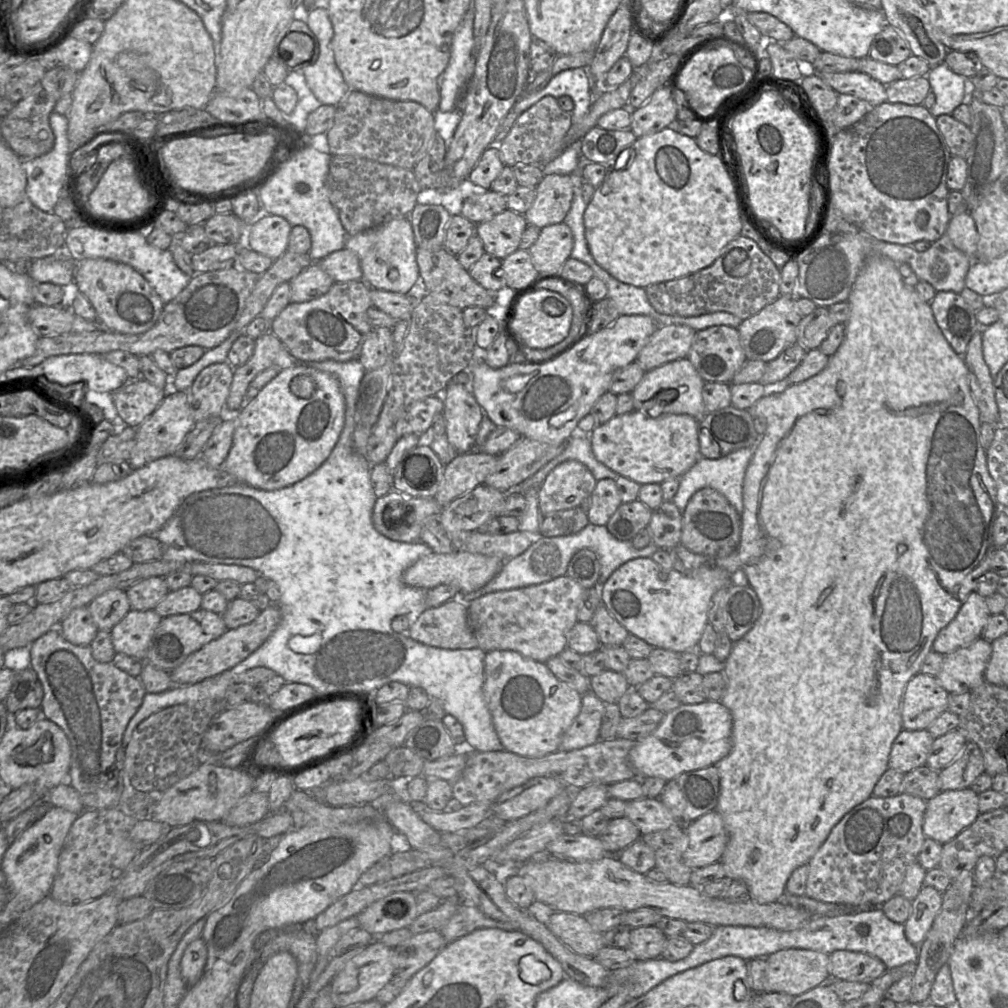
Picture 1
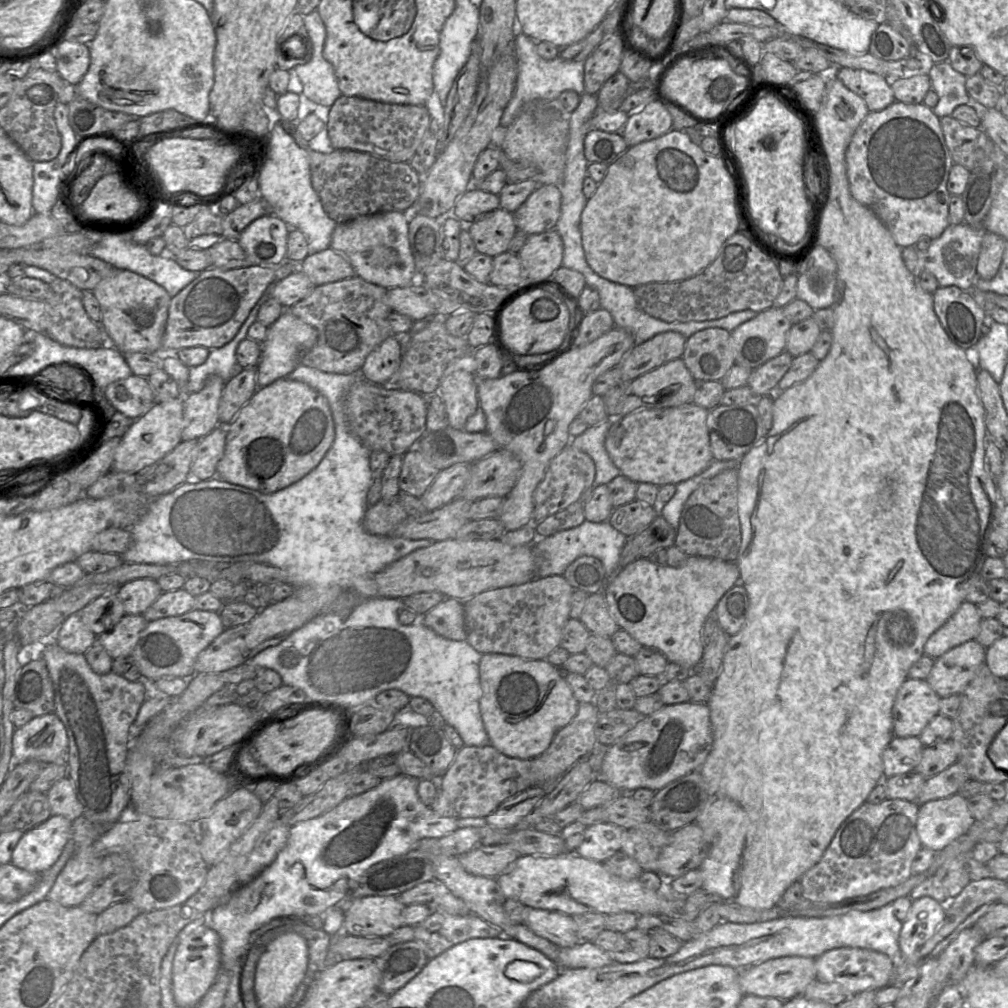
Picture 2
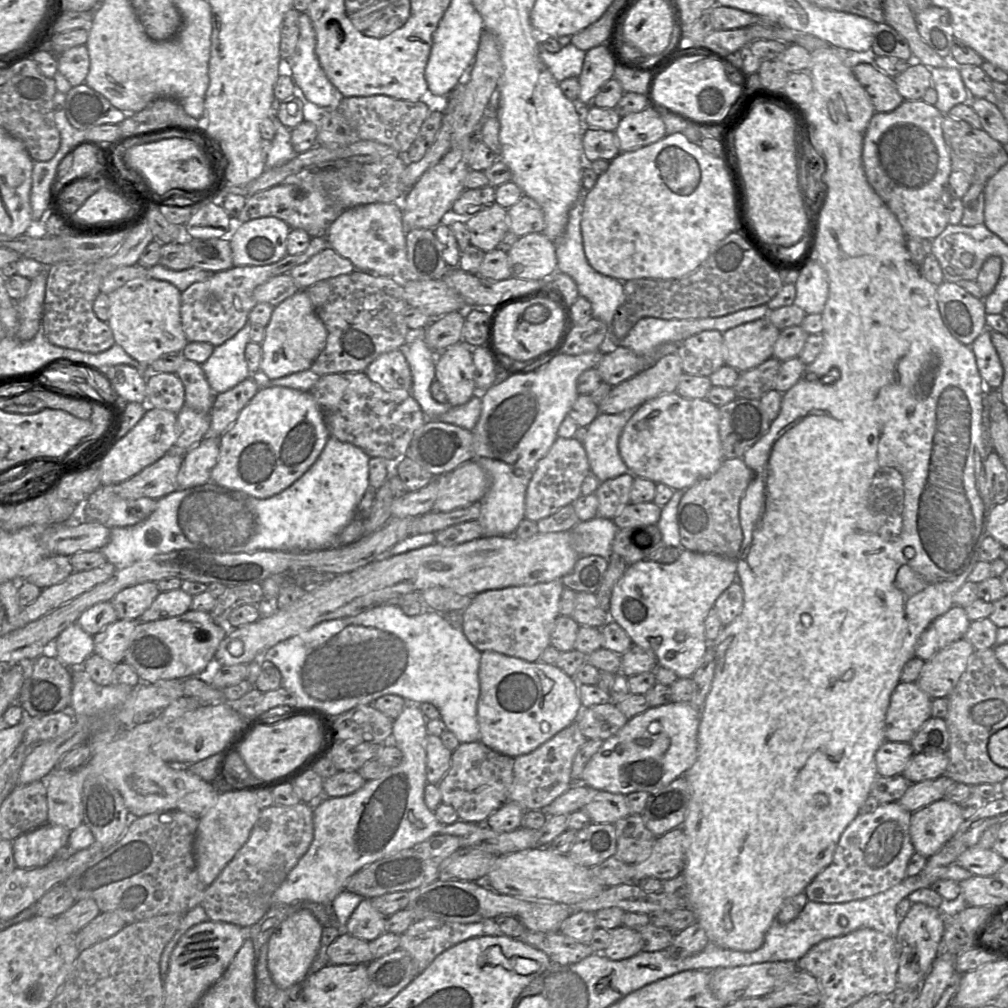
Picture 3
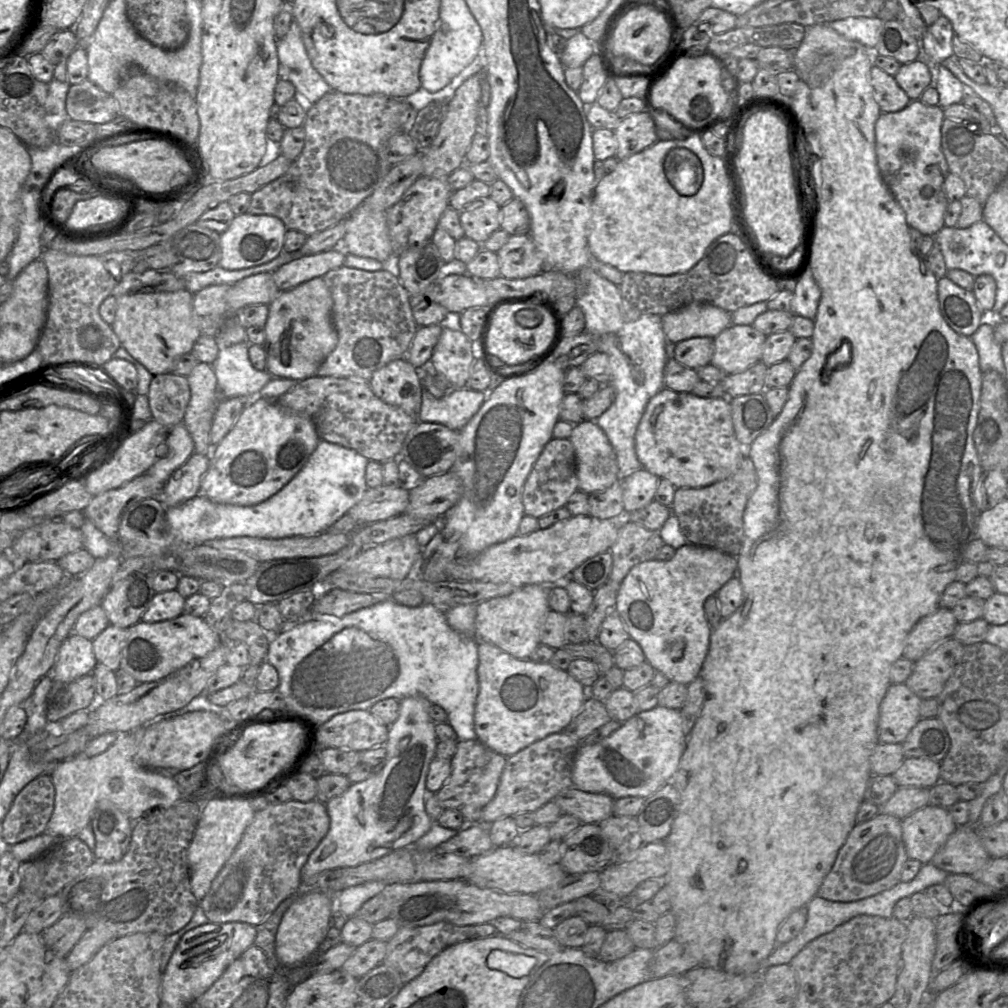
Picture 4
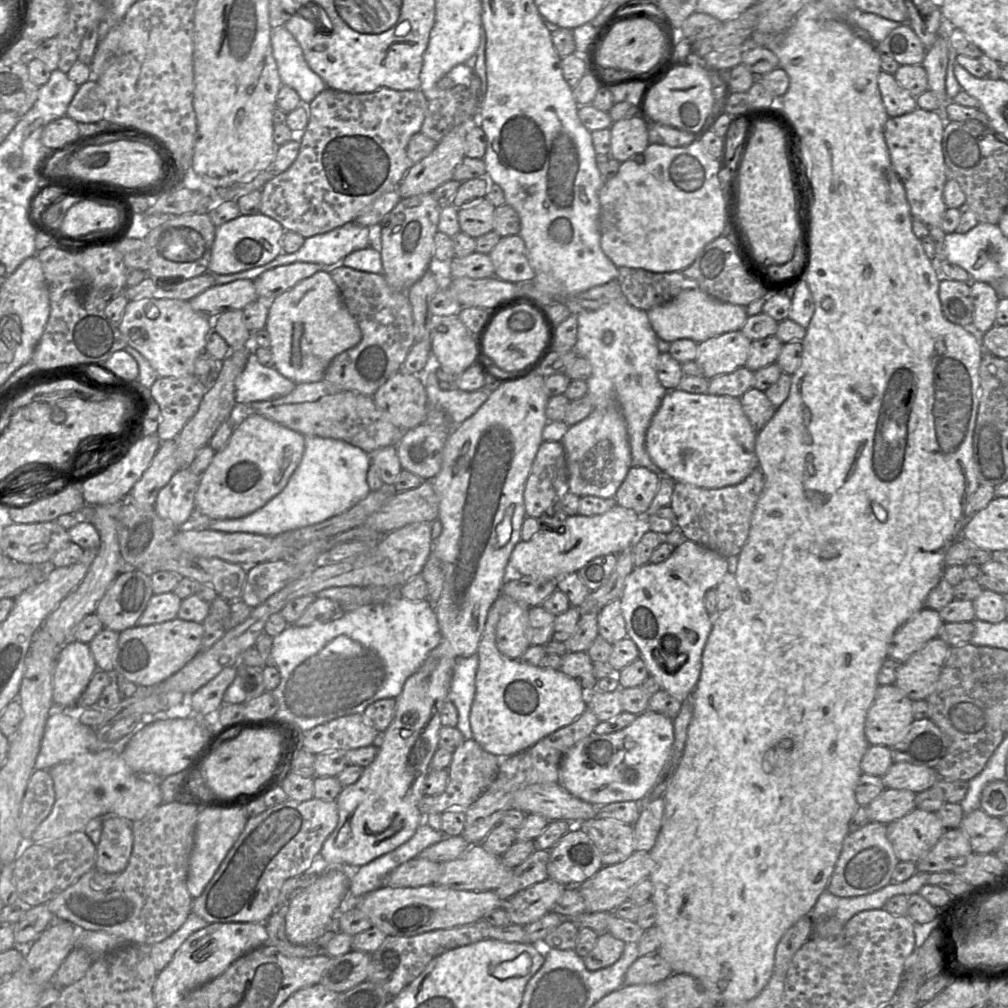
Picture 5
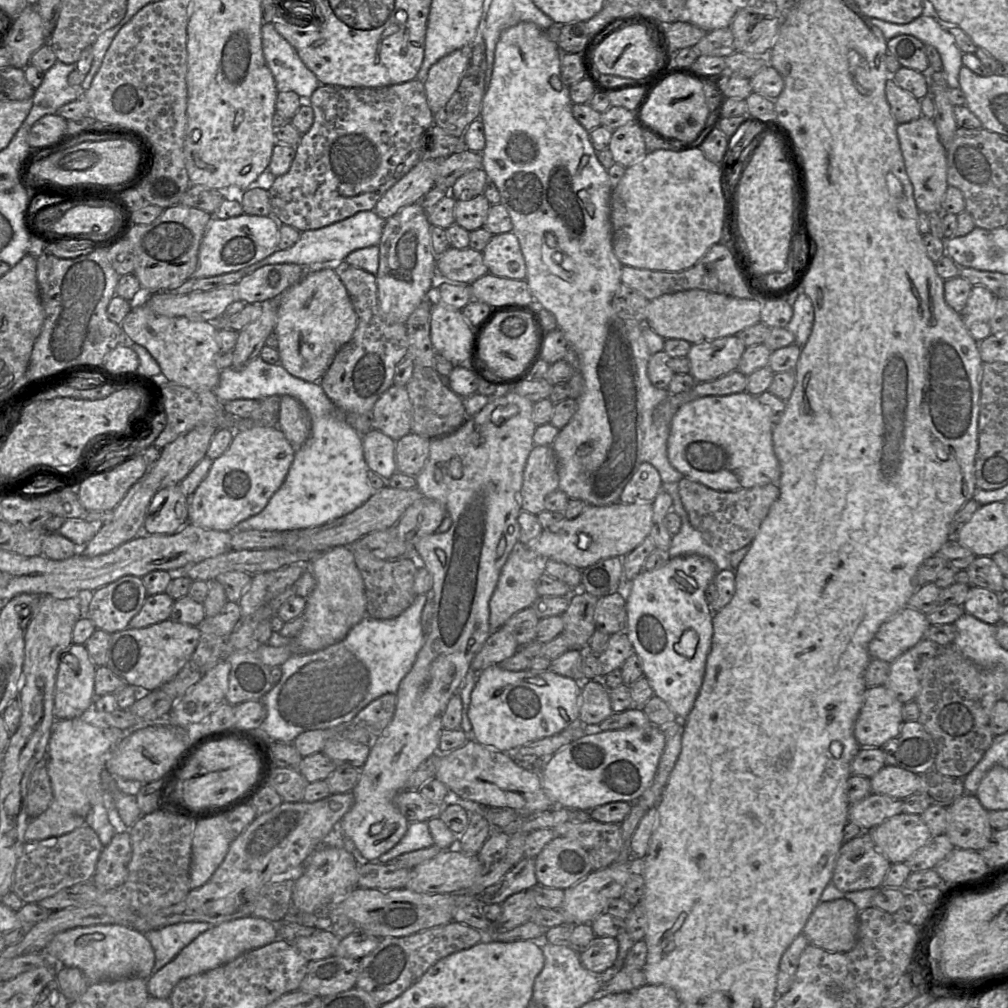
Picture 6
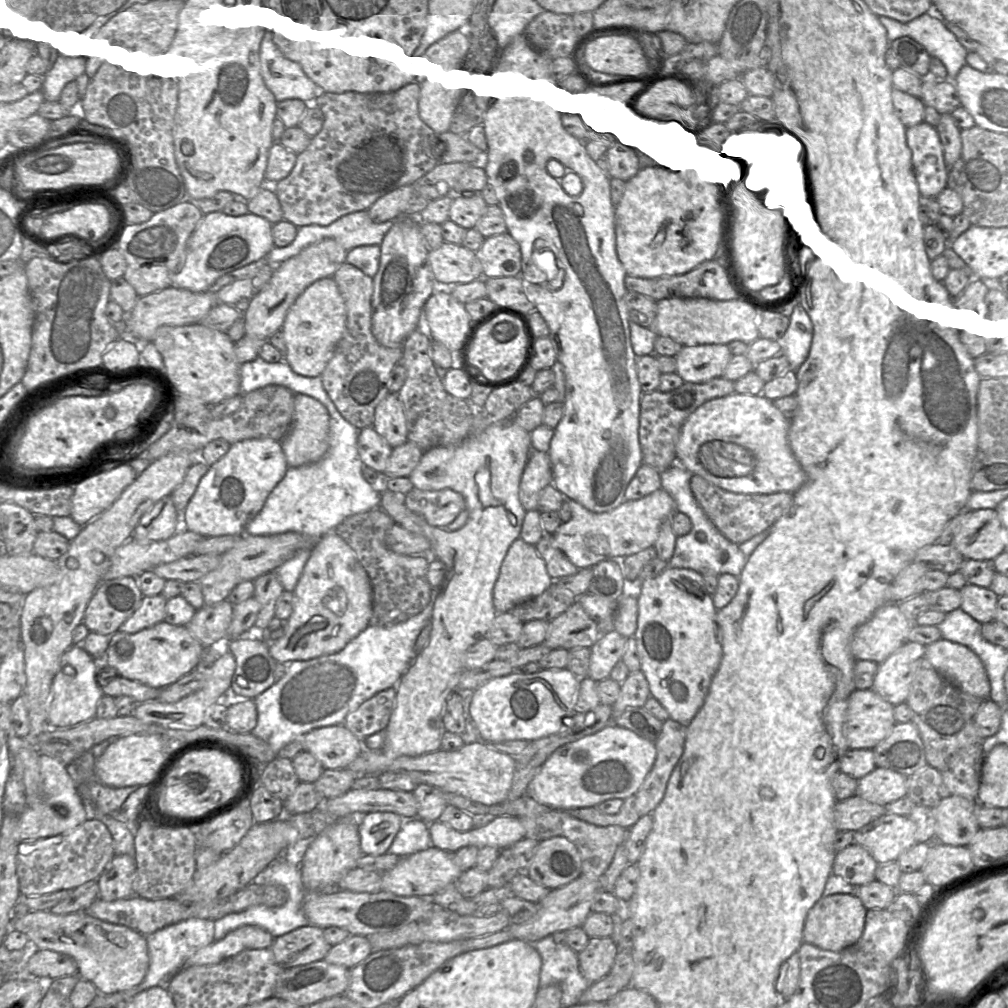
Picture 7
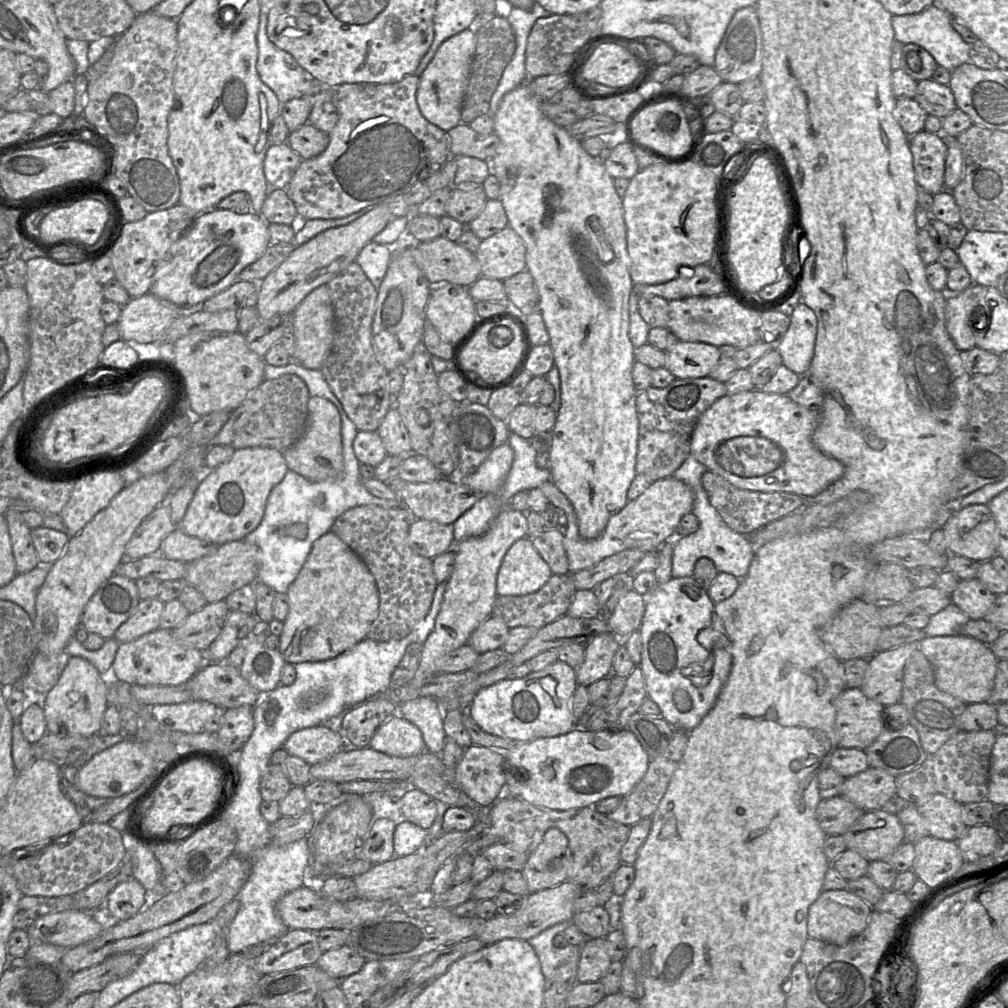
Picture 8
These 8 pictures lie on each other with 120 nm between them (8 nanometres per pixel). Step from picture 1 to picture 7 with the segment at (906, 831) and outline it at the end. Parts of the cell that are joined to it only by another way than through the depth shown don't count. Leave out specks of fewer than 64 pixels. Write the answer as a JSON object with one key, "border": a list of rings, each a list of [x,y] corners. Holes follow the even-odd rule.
{"border":[[[853,843],[836,853],[832,873],[849,884],[862,886],[876,879],[878,865],[865,848]]]}

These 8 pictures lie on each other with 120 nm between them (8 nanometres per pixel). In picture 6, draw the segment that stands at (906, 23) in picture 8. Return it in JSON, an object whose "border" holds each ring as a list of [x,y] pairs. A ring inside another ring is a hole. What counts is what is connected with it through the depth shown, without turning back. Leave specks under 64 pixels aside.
{"border":[[[920,15],[907,24],[887,22],[874,17],[870,17],[870,20],[882,31],[887,41],[895,36],[907,34],[916,37],[924,45],[935,47],[941,56],[948,86],[950,88],[959,87],[963,53],[957,46],[954,36],[935,17]]]}

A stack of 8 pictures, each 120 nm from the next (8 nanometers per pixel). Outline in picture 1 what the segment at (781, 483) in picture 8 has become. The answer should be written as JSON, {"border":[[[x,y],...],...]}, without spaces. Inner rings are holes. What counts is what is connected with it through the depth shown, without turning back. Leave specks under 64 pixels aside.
{"border":[[[633,410],[621,415],[615,414],[603,424],[597,424],[589,434],[595,458],[616,472],[641,485],[662,483],[672,477],[681,477],[700,458],[699,422],[688,414],[662,414],[651,417],[642,410]]]}

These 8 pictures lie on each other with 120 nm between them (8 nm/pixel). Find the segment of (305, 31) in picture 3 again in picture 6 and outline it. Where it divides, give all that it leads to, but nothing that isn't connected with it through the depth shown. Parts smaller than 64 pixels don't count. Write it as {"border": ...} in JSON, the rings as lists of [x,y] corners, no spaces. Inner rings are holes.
{"border":[[[263,23],[261,34],[264,58],[274,77],[277,91],[293,91],[302,98],[311,97],[320,82],[305,66],[293,46],[271,23]]]}

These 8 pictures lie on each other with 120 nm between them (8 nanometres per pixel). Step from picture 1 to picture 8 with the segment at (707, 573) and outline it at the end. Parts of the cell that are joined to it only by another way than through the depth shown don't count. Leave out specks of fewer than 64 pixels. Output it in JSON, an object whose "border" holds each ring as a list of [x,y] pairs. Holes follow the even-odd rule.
{"border":[[[693,576],[671,578],[643,596],[645,612],[639,629],[642,638],[642,657],[639,667],[643,671],[647,696],[659,706],[661,717],[674,729],[689,732],[712,708],[732,668],[730,650],[719,647],[706,649],[698,642],[699,632],[711,628],[714,623],[715,603],[708,591]]]}

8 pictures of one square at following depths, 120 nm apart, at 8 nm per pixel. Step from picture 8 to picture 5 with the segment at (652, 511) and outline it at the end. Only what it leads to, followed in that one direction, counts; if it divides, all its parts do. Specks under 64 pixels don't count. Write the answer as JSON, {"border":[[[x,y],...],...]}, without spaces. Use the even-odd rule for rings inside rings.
{"border":[[[620,505],[614,506],[611,510],[594,516],[584,516],[584,515],[571,515],[568,516],[565,520],[564,526],[560,526],[557,528],[557,530],[553,529],[541,529],[536,534],[533,535],[533,537],[528,541],[521,540],[517,543],[517,545],[514,547],[509,563],[506,568],[506,579],[515,579],[523,576],[530,576],[534,579],[549,579],[549,580],[556,580],[559,576],[563,576],[568,573],[578,572],[581,568],[583,568],[589,561],[593,560],[596,557],[608,555],[608,554],[619,554],[620,552],[624,551],[625,549],[632,548],[632,546],[637,542],[640,534],[643,532],[643,530],[649,530],[644,529],[644,517],[645,515],[639,515],[635,511],[631,509],[624,508]]]}

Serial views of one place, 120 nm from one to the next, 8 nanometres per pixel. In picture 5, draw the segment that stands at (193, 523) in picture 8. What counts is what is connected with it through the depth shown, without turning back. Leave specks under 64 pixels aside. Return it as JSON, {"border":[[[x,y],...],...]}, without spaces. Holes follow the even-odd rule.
{"border":[[[257,413],[238,420],[226,445],[216,451],[211,463],[200,476],[195,493],[195,512],[211,519],[241,518],[264,506],[279,494],[301,462],[305,449],[305,436]]]}

